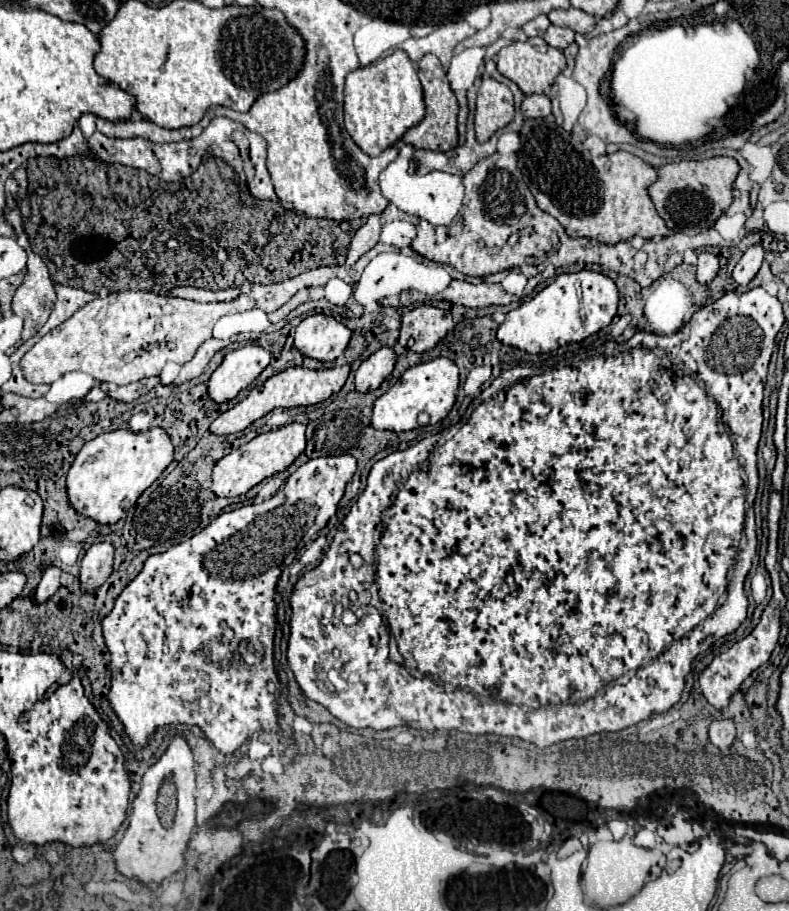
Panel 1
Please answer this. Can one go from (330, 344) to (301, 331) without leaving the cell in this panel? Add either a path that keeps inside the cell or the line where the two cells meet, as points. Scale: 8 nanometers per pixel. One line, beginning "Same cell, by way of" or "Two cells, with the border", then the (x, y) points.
Same cell, by way of (316, 341)

